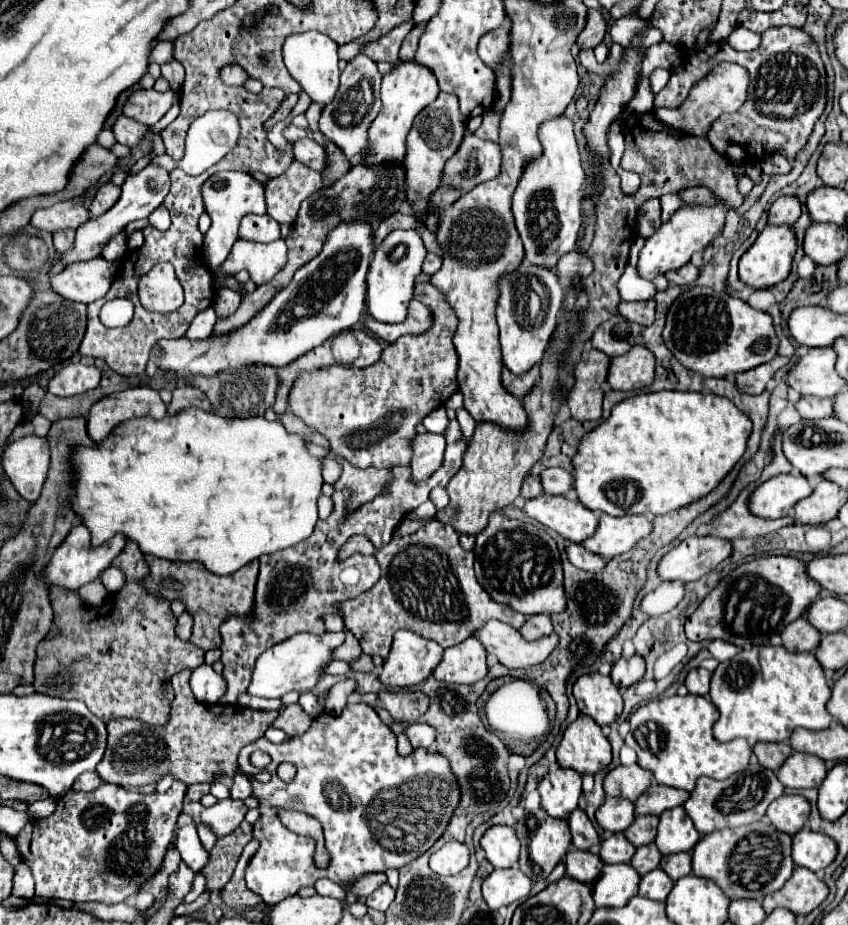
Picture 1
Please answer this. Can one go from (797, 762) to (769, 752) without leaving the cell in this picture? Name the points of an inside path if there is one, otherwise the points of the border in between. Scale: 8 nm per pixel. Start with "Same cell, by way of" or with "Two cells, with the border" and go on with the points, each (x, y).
Two cells, with the border (777, 772), (778, 769), (780, 769), (780, 767), (786, 762), (786, 759), (793, 753)

